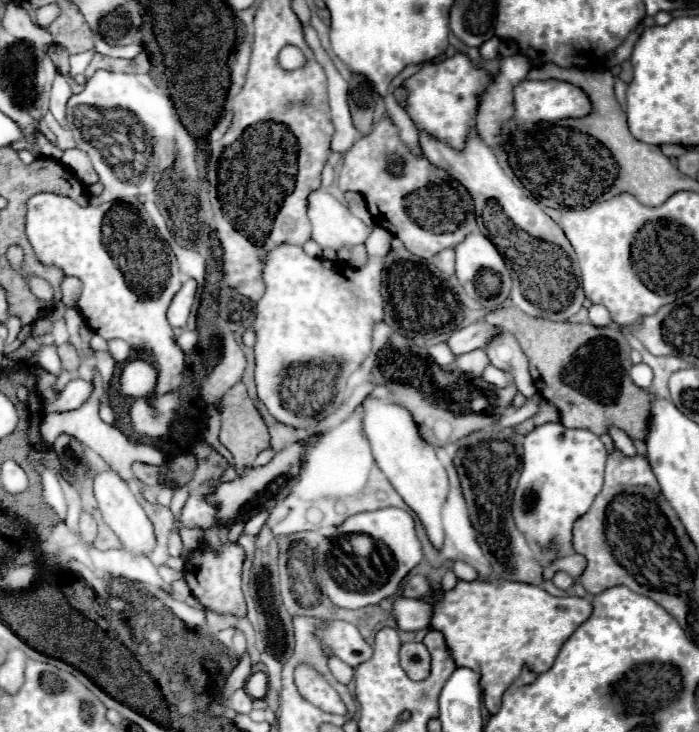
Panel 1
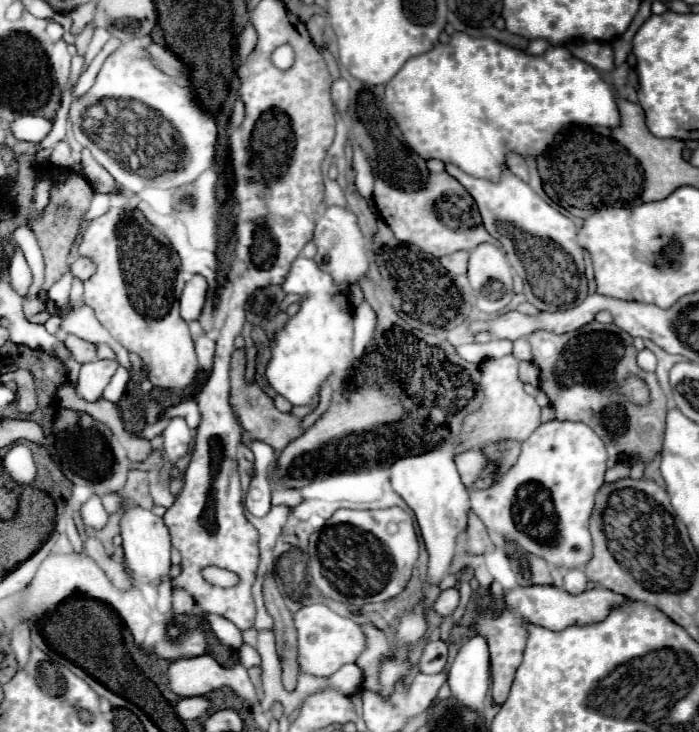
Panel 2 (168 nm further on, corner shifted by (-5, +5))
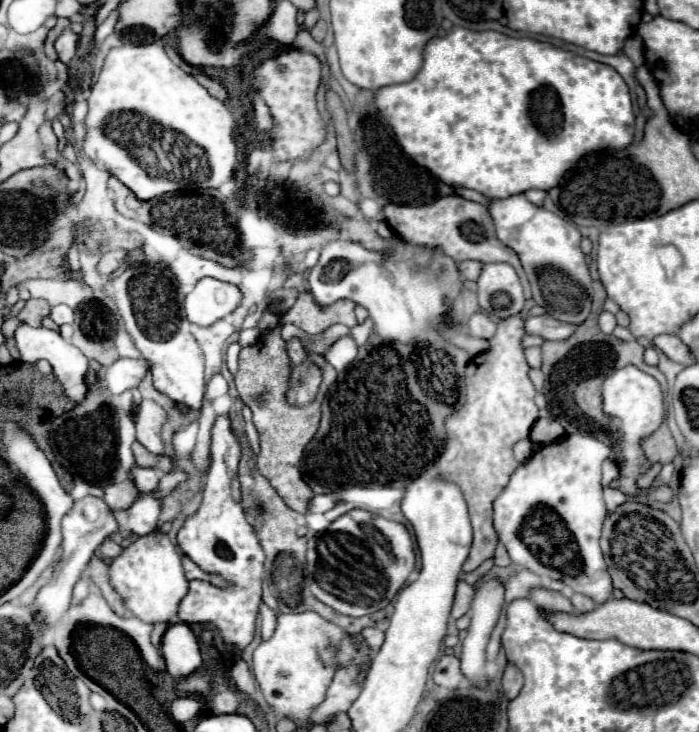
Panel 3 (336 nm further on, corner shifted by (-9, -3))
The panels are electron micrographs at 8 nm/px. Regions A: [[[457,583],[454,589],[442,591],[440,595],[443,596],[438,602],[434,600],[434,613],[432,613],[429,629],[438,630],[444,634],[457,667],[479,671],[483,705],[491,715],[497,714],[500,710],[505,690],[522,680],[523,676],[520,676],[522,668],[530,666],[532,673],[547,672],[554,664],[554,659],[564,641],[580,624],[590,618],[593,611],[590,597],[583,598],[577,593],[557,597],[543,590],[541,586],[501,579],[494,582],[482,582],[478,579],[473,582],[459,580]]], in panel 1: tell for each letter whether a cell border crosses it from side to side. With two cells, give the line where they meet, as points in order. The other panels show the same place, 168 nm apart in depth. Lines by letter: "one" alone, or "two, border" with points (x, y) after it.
A: one

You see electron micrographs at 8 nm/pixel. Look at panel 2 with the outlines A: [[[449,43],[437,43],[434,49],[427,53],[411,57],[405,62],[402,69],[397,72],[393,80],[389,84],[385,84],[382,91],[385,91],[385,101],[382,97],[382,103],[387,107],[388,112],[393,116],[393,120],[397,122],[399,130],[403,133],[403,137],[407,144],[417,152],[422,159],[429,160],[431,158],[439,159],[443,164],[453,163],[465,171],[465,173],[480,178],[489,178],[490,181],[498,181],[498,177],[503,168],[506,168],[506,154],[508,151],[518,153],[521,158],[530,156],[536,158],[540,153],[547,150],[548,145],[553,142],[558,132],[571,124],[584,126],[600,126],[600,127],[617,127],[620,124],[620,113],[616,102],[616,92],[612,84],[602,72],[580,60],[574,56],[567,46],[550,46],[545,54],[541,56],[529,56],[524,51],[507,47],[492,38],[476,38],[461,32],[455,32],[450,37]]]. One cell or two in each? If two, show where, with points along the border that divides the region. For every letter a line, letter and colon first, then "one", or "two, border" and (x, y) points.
A: one

